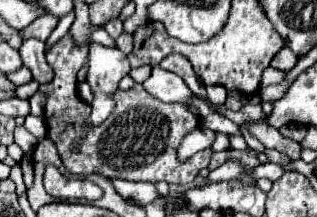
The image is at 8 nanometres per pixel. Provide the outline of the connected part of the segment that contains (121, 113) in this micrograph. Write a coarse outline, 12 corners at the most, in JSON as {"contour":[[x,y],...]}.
{"contour":[[90,43],[46,51],[44,119],[64,167],[184,185],[212,149],[178,159],[200,125],[142,85],[88,125],[76,73]]}

